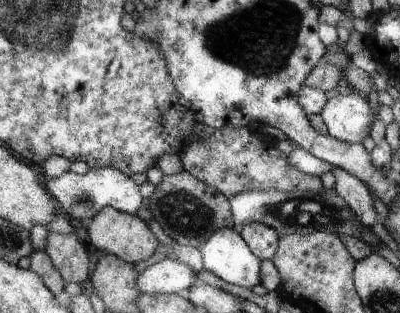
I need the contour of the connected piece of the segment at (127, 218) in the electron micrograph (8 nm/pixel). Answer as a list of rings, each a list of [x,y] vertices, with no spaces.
[[[110,206],[103,207],[94,215],[88,227],[88,235],[91,241],[89,247],[96,254],[114,254],[129,264],[147,260],[154,253],[156,243],[158,243],[144,221],[140,221],[140,218],[135,215],[119,212]]]

